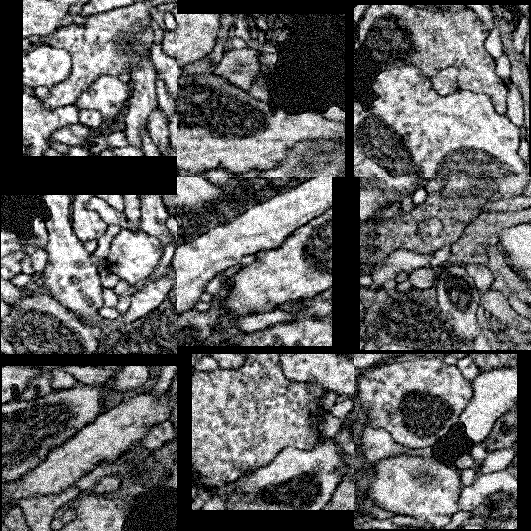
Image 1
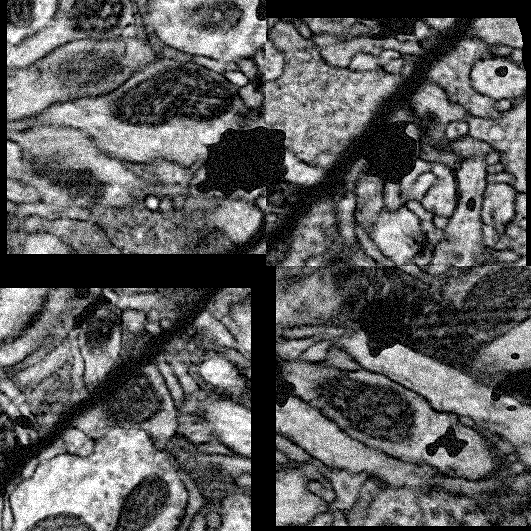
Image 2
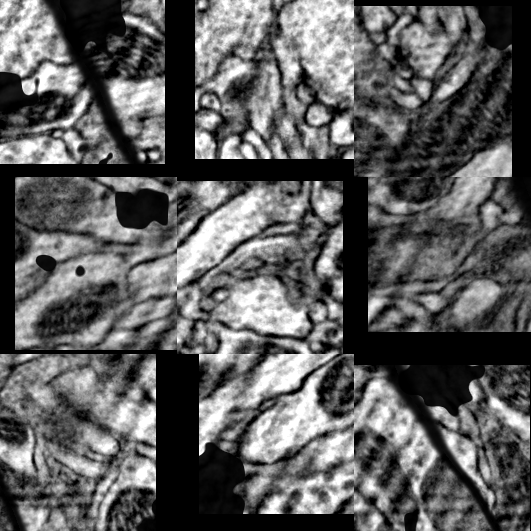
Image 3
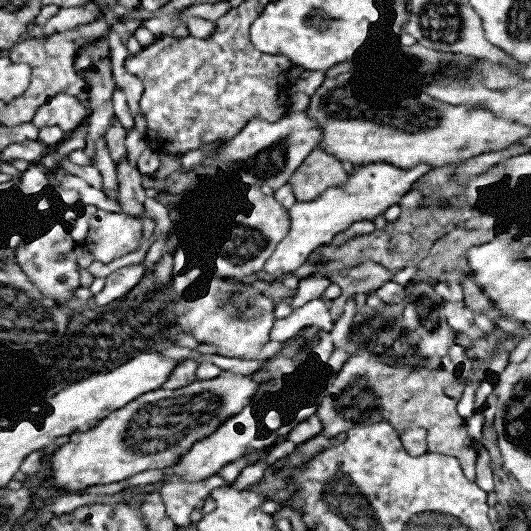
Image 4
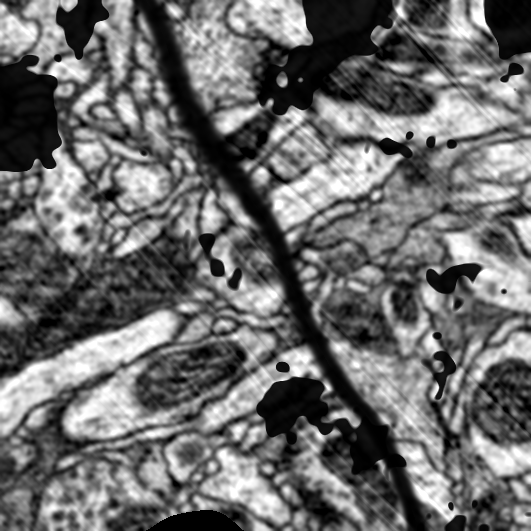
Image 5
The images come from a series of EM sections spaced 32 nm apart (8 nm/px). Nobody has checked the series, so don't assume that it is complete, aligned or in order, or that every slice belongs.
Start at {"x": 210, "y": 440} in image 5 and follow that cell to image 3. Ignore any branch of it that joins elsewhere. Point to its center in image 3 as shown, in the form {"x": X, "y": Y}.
{"x": 187, "y": 297}

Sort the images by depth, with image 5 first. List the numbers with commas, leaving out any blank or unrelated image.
5, 4, 1, 2, 3

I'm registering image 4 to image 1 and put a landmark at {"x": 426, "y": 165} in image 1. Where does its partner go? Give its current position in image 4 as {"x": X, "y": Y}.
{"x": 393, "y": 524}

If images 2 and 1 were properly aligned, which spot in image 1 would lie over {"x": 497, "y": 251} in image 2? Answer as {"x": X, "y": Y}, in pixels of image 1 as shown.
{"x": 35, "y": 275}

